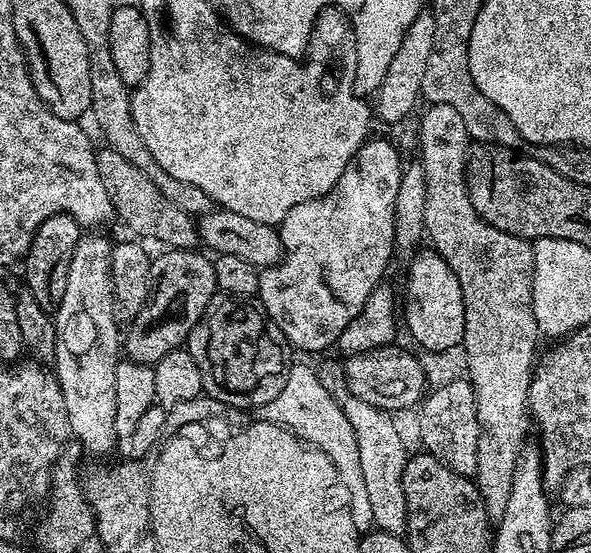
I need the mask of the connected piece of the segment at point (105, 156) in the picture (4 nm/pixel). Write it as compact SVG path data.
M108 146L102 149L102 152L100 149L95 156L95 171L99 178L103 178L103 186L107 186L107 194L113 204L116 219L122 220L134 232L130 232L134 237L144 238L146 241L158 240L159 243L165 244L161 246L166 249L196 249L199 237L194 217L188 216L186 212L179 210L179 206L173 205L163 195L163 190L159 190L159 186L155 186L155 182L151 182L151 178L147 178L143 170L131 166L131 162L123 158L123 154Z

